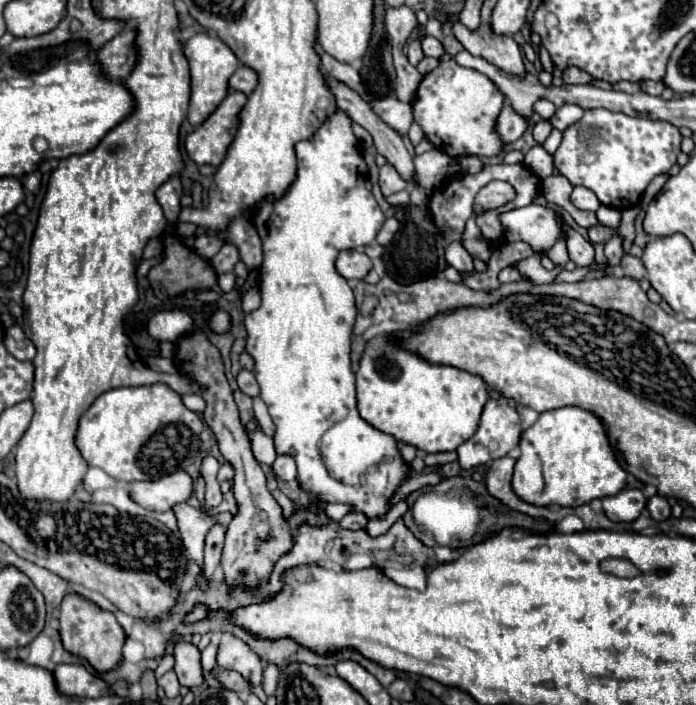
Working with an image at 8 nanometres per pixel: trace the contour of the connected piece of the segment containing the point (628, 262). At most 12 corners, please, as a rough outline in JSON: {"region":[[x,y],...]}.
{"region":[[633,255],[621,259],[623,275],[635,281],[645,277],[645,265]]}

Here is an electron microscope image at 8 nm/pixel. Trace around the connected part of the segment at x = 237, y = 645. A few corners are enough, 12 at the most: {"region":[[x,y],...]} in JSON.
{"region":[[233,633],[221,635],[217,665],[261,683],[261,657]]}

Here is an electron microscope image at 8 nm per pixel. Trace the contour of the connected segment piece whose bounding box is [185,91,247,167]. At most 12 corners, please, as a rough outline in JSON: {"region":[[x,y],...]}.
{"region":[[229,91],[187,137],[197,165],[221,165],[239,129],[245,93]]}

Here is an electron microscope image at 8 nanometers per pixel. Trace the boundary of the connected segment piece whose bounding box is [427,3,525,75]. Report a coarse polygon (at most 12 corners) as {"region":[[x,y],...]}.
{"region":[[439,9],[427,15],[449,21],[453,35],[471,55],[513,75],[525,73],[521,49],[511,35],[491,25],[471,31]]}

